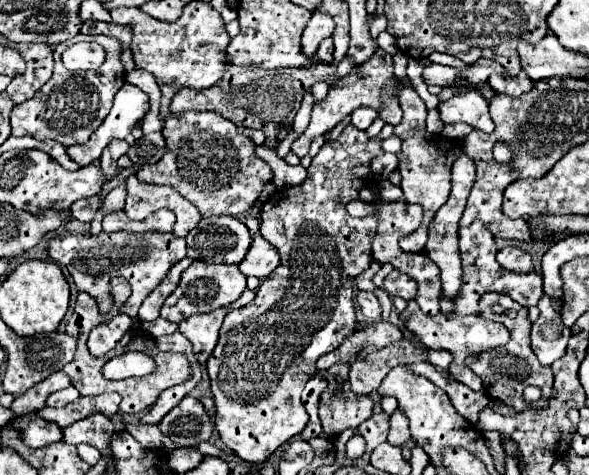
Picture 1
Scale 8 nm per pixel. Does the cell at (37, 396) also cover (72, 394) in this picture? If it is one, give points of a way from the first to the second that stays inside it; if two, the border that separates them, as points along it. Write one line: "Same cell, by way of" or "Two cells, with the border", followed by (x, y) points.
Two cells, with the border (47, 407), (45, 402), (47, 402), (47, 398), (53, 392), (72, 385)

